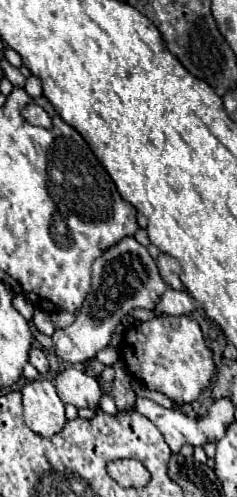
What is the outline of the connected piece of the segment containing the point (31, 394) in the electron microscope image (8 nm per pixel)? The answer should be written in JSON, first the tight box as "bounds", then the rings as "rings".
{"bounds":[22,379,64,437],"rings":[[[46,379],[28,381],[22,389],[24,423],[42,437],[56,435],[64,423],[64,403],[60,401],[54,385]]]}

